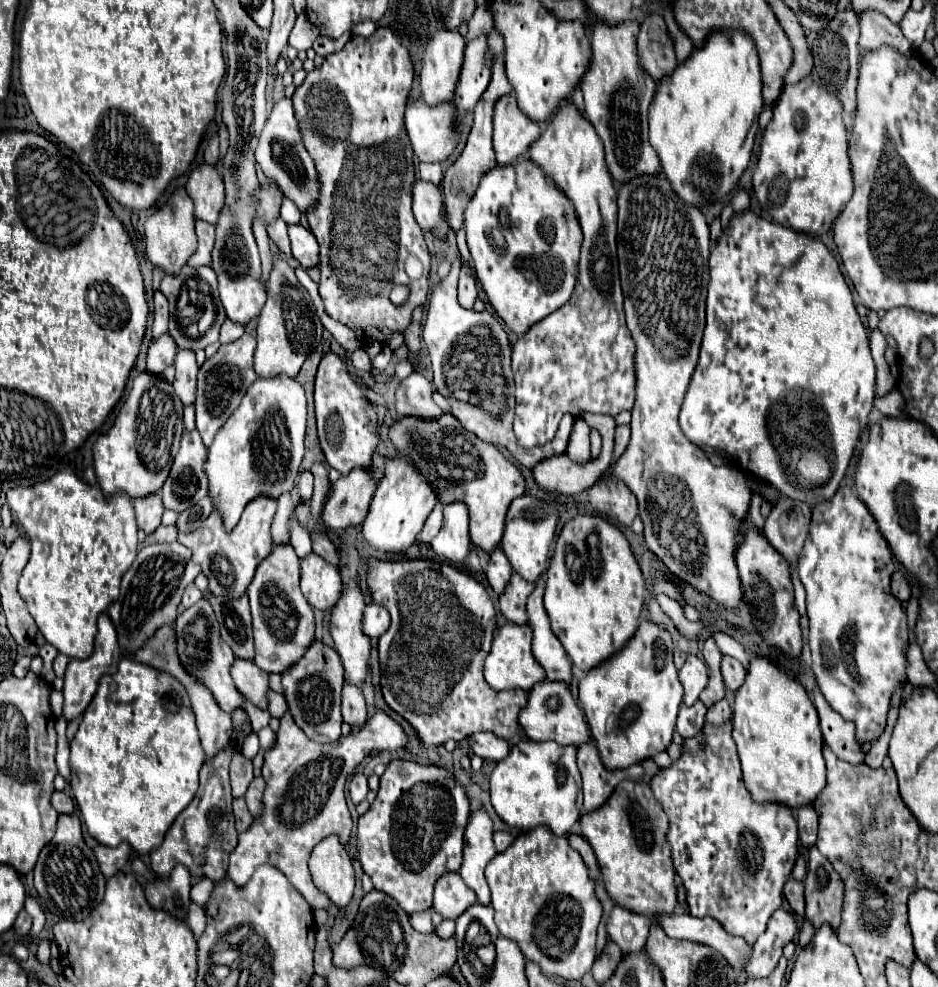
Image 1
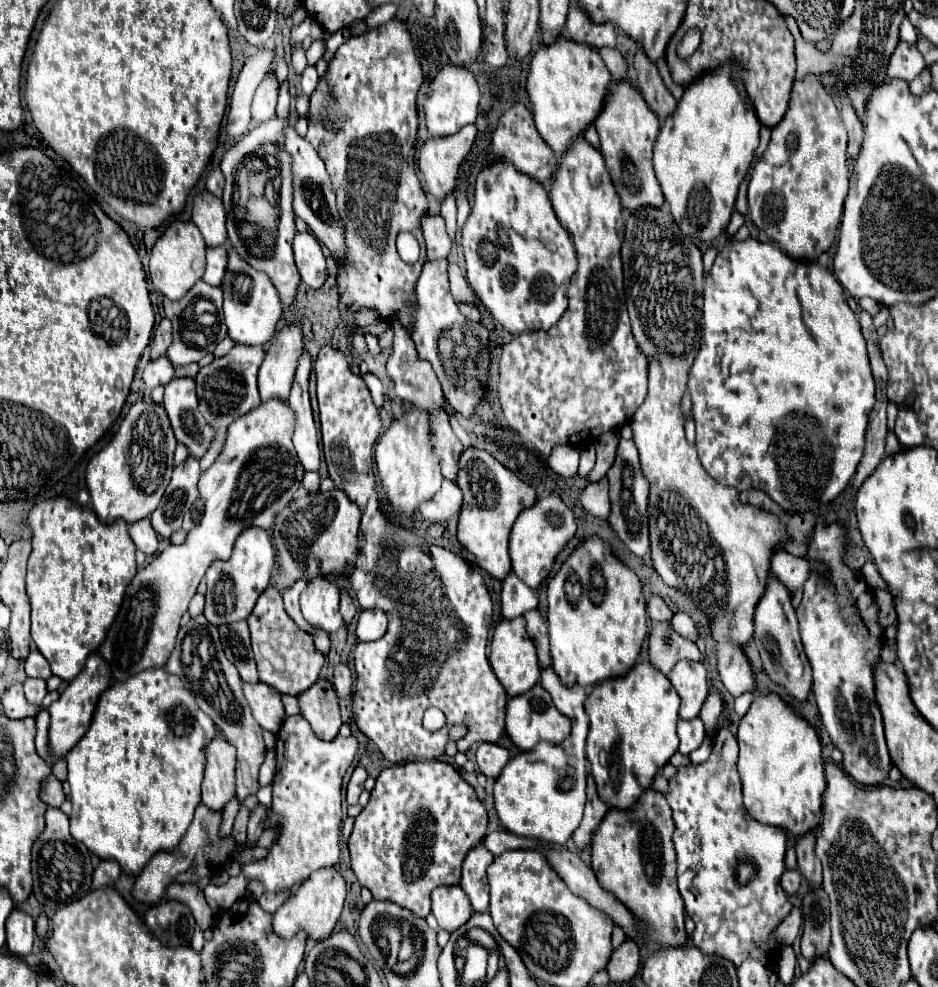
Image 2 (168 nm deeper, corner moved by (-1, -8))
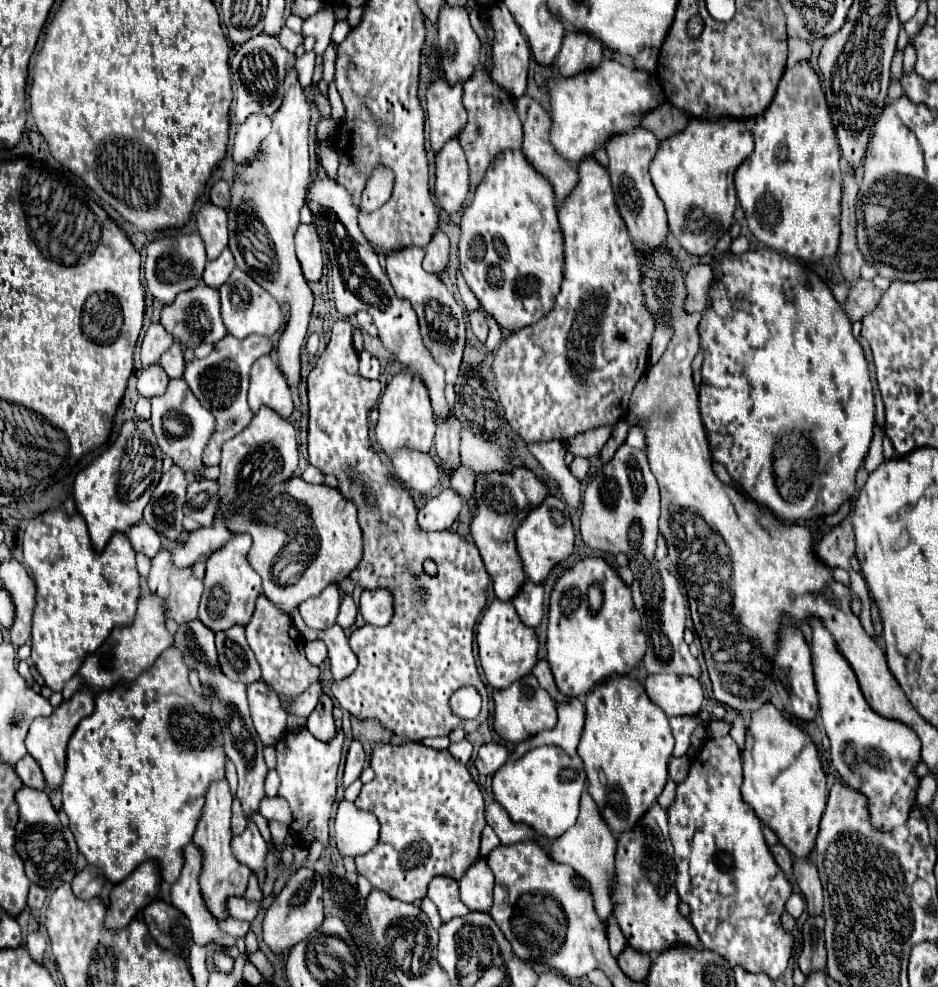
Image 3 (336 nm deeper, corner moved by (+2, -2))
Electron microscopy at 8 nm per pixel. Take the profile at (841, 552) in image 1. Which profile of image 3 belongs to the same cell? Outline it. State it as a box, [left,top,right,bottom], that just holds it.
[807,617,919,829]

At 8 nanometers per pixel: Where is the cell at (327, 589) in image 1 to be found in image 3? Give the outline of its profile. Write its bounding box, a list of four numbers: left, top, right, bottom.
[299,583,341,629]

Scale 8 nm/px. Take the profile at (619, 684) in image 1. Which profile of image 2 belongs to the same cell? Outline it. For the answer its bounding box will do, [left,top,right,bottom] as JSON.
[586,663,680,809]

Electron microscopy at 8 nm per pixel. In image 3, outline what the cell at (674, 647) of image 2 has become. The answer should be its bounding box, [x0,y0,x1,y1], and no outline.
[581,443,701,677]

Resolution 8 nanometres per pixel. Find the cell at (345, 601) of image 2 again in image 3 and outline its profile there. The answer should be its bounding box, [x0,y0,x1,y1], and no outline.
[337,595,357,629]

